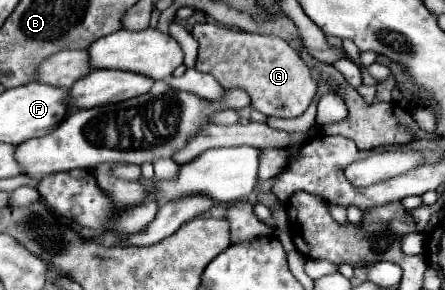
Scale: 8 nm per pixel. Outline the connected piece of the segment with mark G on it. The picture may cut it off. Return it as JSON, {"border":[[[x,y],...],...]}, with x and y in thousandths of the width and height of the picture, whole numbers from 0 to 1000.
{"border":[[[440,83],[431,124],[445,138],[440,241],[476,255],[503,310],[553,310],[566,372],[625,407],[670,407],[688,386],[715,317],[715,290],[697,262],[697,234],[670,179],[625,124],[575,124],[485,83]]]}

